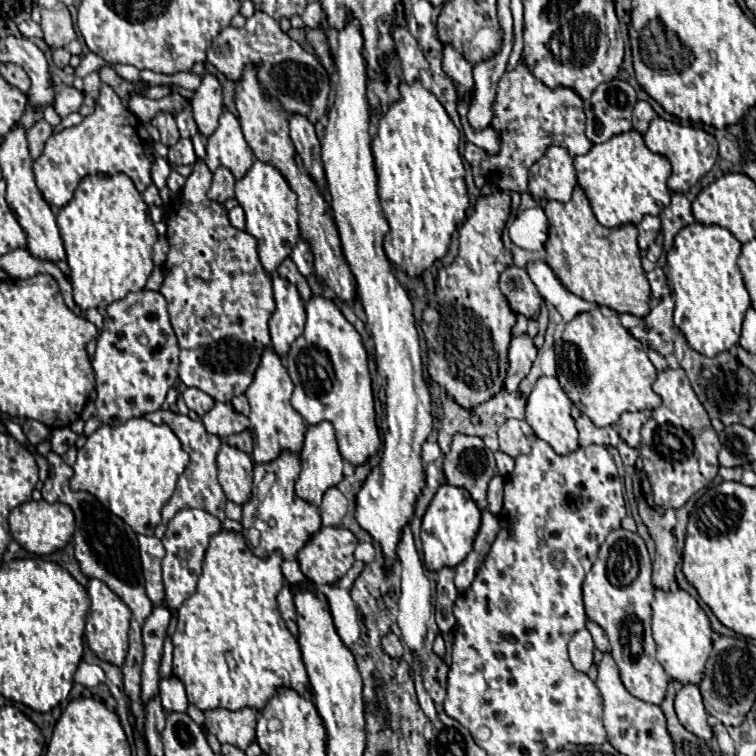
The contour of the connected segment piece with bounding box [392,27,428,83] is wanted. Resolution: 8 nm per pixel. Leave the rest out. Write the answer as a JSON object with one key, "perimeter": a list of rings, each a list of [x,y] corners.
{"perimeter":[[[394,27],[392,37],[396,43],[396,53],[402,63],[402,73],[406,83],[414,83],[420,77],[420,71],[428,69],[428,61],[422,55],[422,49],[418,47],[418,41],[410,35],[406,27]]]}

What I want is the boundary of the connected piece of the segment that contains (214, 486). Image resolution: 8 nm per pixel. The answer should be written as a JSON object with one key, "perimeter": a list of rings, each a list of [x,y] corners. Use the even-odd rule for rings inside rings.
{"perimeter":[[[160,409],[160,411],[148,413],[148,415],[144,415],[144,419],[152,421],[152,423],[170,425],[172,431],[178,435],[178,439],[182,441],[182,449],[190,455],[190,463],[188,463],[186,471],[180,475],[174,495],[162,507],[162,523],[168,523],[174,517],[176,511],[180,511],[184,507],[192,507],[192,505],[200,505],[202,509],[206,509],[208,513],[212,513],[214,517],[224,521],[226,519],[226,515],[224,515],[226,495],[224,495],[224,491],[222,491],[222,487],[218,485],[218,479],[216,479],[216,455],[218,455],[218,449],[220,449],[222,441],[216,435],[208,435],[208,431],[206,431],[202,421],[192,421],[190,417],[180,415],[180,413],[172,413],[168,409]]]}

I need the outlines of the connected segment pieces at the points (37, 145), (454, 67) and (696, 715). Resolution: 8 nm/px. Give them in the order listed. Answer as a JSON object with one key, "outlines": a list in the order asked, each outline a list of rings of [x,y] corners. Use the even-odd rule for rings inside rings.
{"outlines":[[[[44,119],[36,121],[36,123],[30,127],[30,131],[28,131],[28,145],[30,145],[30,155],[32,155],[32,159],[36,159],[36,157],[42,153],[44,143],[46,143],[46,139],[48,139],[50,135],[52,135],[52,125],[46,123]]],[[[444,45],[442,67],[454,79],[454,83],[458,85],[458,93],[460,95],[462,93],[470,93],[474,89],[472,63],[460,51],[456,51],[452,45]]],[[[684,683],[680,687],[680,691],[676,693],[676,699],[674,699],[674,709],[676,709],[676,715],[680,719],[680,723],[692,731],[696,737],[702,737],[702,739],[710,739],[712,737],[712,729],[708,725],[708,713],[702,705],[702,697],[700,697],[700,691],[698,691],[698,685],[692,685],[692,683]]]]}

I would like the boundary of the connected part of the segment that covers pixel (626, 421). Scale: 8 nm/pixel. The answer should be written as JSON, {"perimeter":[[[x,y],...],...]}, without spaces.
{"perimeter":[[[624,412],[620,421],[614,425],[618,435],[630,445],[638,447],[640,445],[640,427],[646,423],[648,416],[645,412]]]}

